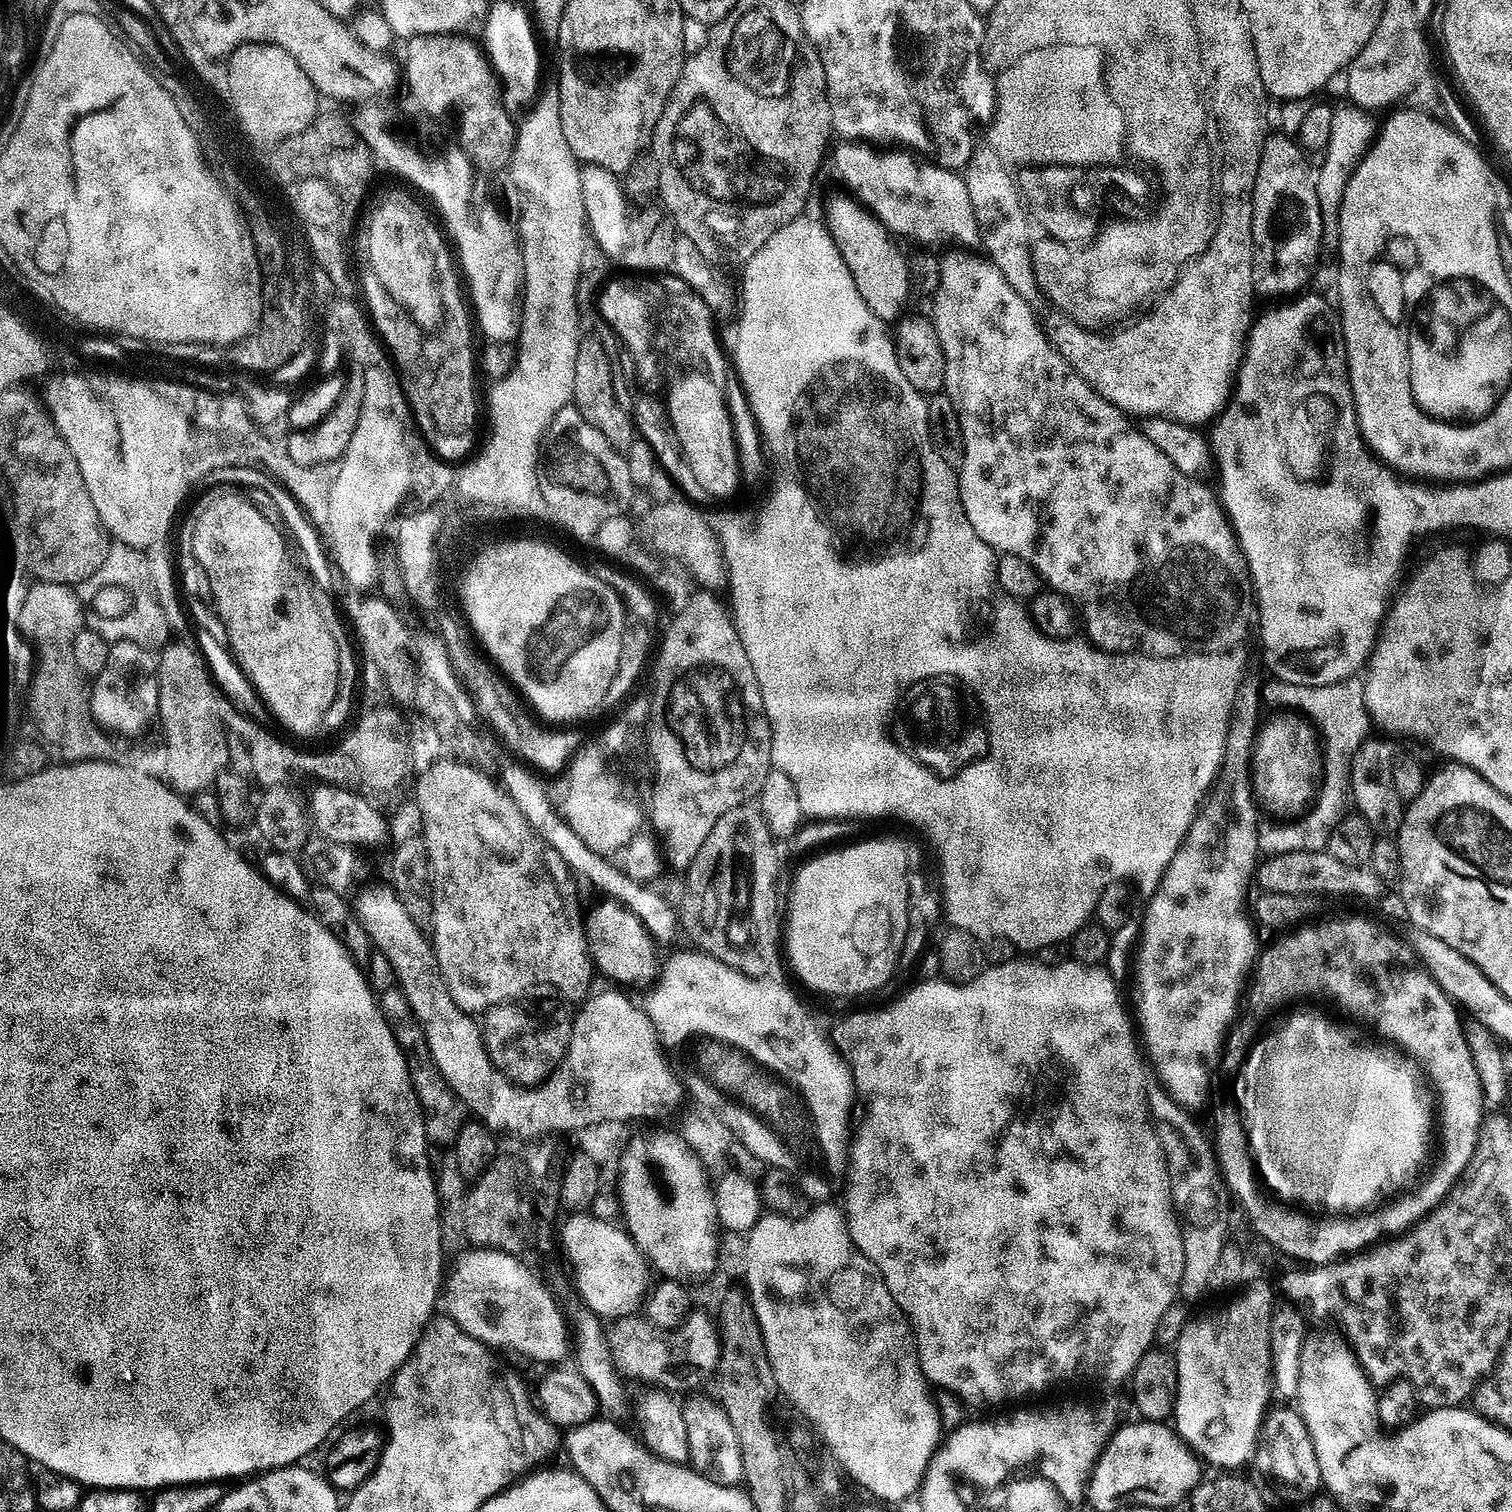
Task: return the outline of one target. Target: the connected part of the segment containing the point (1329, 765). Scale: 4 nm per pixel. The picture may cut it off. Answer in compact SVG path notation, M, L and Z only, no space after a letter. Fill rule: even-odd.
M1359 675L1347 676L1344 680L1330 682L1324 686L1302 686L1287 684L1285 680L1269 679L1262 688L1262 700L1268 704L1286 704L1299 710L1305 717L1318 726L1322 737L1322 759L1324 770L1319 793L1307 814L1295 822L1272 822L1272 825L1261 823L1260 850L1261 853L1290 854L1296 851L1323 852L1327 849L1332 832L1346 815L1350 804L1350 777L1352 775L1352 756L1369 739L1370 721L1366 702L1364 701L1364 682ZM1296 708L1301 708L1296 709ZM1280 824L1286 824L1284 826Z

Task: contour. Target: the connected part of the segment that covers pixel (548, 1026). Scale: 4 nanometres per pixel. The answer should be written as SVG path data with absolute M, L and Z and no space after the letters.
M509 1002L488 1009L482 1016L482 1035L494 1067L517 1086L537 1086L551 1076L566 1054L572 1033L572 1016L556 1004L540 1004L537 1008L523 1008L522 1005L520 1002Z

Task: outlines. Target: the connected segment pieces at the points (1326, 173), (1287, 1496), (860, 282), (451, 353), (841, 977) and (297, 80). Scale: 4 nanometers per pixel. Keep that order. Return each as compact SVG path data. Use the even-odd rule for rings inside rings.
M1347 106L1337 107L1334 111L1334 126L1330 126L1330 142L1323 153L1324 161L1320 164L1320 172L1315 173L1316 193L1318 194L1318 210L1322 214L1321 257L1326 261L1335 261L1340 255L1340 211L1342 198L1346 194L1346 186L1352 177L1352 171L1360 165L1378 131L1377 125L1372 125L1372 116L1363 108Z
M1269 1407L1260 1423L1260 1434L1256 1442L1254 1465L1276 1487L1284 1500L1311 1501L1321 1491L1318 1454L1314 1454L1314 1442L1306 1430L1306 1422L1295 1407Z
M848 194L836 196L829 202L826 223L838 246L838 254L842 254L842 262L846 262L846 270L850 270L850 278L854 278L854 286L858 286L858 294L862 294L866 306L870 306L870 310L882 321L899 320L910 293L909 261L905 254L900 253L896 245L899 243L888 227L858 199Z
M445 291L443 298L445 321L437 334L429 334L407 316L399 314L379 321L378 336L394 361L395 375L409 409L416 411L416 424L421 434L441 460L457 462L473 451L476 415L482 412L481 405L480 408L476 405L478 356L472 353L474 324L465 297L463 300L456 292Z
M860 840L857 844L854 843L848 842L808 858L813 860L806 861L796 872L796 881L792 884L792 901L788 904L788 916L786 912L786 956L788 952L788 960L792 963L793 970L800 975L802 983L809 984L816 992L829 992L832 996L860 996L863 992L872 992L875 988L882 987L891 978L892 971L898 968L900 951L904 949L904 939L908 933L910 869L908 869L908 856L904 853L903 846L896 840Z
M243 44L227 57L229 95L239 105L240 116L257 142L266 143L300 131L318 115L316 87L306 78L306 70L277 44Z

